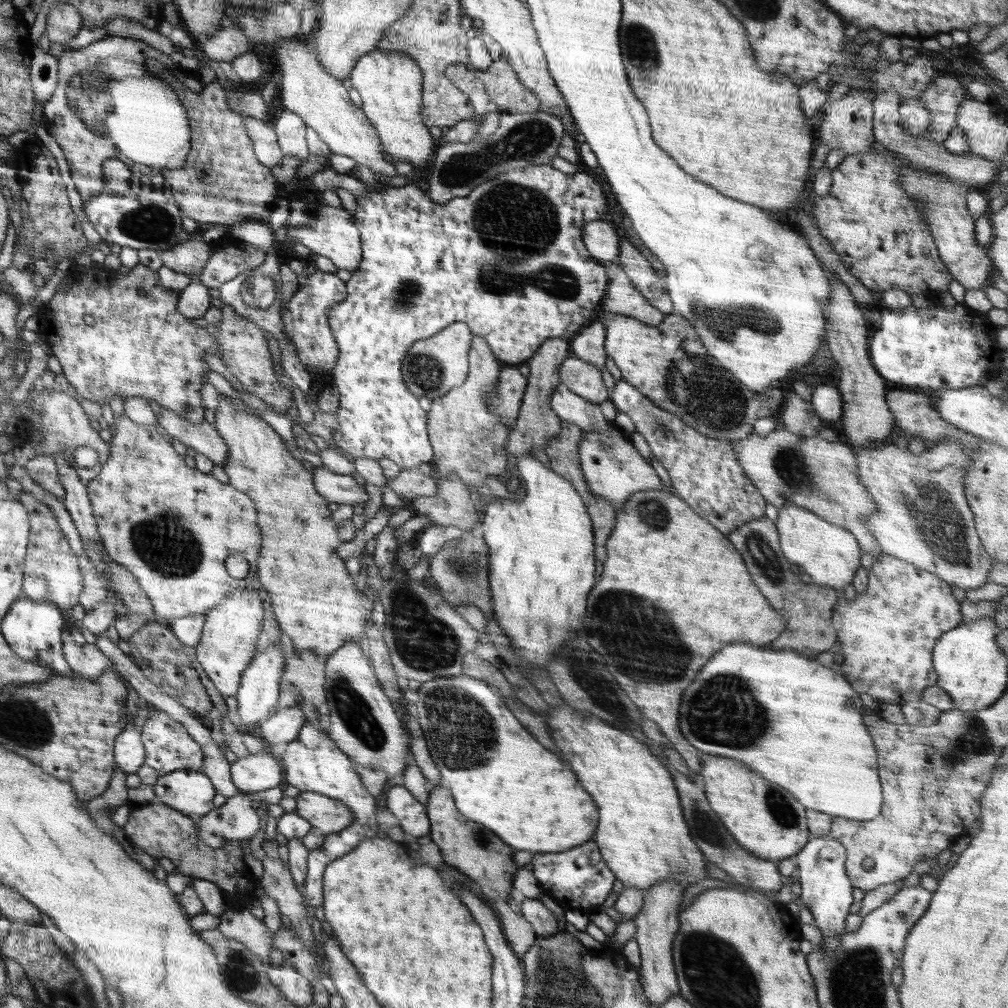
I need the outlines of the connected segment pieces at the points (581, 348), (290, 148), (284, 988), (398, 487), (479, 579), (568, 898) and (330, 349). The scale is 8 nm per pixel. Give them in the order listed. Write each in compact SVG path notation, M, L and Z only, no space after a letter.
M600 319L586 324L571 340L571 348L580 360L592 363L600 370L605 367L605 327Z
M286 108L278 116L278 120L273 126L280 152L284 156L298 158L302 166L306 161L310 161L306 142L306 126L298 114L294 114Z
M269 966L267 975L271 984L278 987L284 998L295 1005L308 1005L313 1002L313 990L310 979L298 974L291 966Z
M418 467L401 469L400 474L388 480L384 487L390 487L408 504L418 497L434 496L437 493L436 477L424 475Z
M468 531L462 538L455 542L444 543L440 551L430 559L430 569L425 573L424 578L434 579L434 584L442 589L443 594L449 599L448 603L461 603L466 600L484 616L494 616L494 605L492 605L492 590L487 581L489 572L489 550L488 545L483 541L477 531Z
M592 840L572 848L568 852L556 854L534 854L534 876L544 888L544 892L560 902L565 910L588 911L593 906L601 906L612 891L617 878L603 860L597 844Z
M318 271L309 275L305 284L292 295L290 302L281 308L283 333L294 345L305 370L311 373L313 385L319 388L319 394L332 391L332 372L339 355L339 348L333 337L327 314L329 308L333 304L342 302L346 295L346 283L337 274Z

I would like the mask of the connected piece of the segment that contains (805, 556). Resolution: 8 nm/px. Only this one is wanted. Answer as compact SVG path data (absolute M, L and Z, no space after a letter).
M786 505L779 509L775 527L787 562L797 564L800 570L811 576L815 584L832 589L845 589L852 584L856 570L861 568L862 554L857 538L850 531L842 530L807 508L796 505Z

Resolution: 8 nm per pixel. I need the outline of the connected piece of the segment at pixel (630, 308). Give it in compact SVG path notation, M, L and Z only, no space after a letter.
M621 266L613 268L610 279L608 297L601 305L606 312L635 318L648 326L658 326L664 320L667 314L660 312L640 294Z

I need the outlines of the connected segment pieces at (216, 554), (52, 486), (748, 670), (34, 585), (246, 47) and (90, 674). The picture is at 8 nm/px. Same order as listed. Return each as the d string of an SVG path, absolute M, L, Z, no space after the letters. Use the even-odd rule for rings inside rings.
M125 413L120 415L120 417L114 418L116 429L112 432L112 442L110 442L111 447L113 448L110 460L101 468L102 474L97 476L96 480L92 479L87 484L88 496L91 502L93 515L95 516L95 521L97 522L97 531L101 541L104 546L106 546L106 553L119 565L129 569L129 572L134 575L140 588L142 588L153 606L152 620L169 623L170 621L181 617L192 615L206 616L206 613L210 611L210 608L222 605L224 599L230 597L230 594L234 593L234 590L247 588L257 574L258 557L260 554L262 538L262 533L257 523L257 508L247 494L240 492L233 486L220 483L220 481L213 477L211 473L200 472L197 468L188 467L186 463L184 463L184 458L180 457L180 455L174 451L174 447L158 434L154 426L140 426L135 422L132 422ZM236 552L242 552L244 558L246 558L248 564L250 564L248 576L241 579L232 578L232 576L226 572L224 564L226 558L232 556L232 554L236 554Z
M35 455L25 464L28 476L44 490L62 500L65 490L61 483L57 464L53 457Z
M740 642L722 648L722 652L716 652L712 656L712 660L708 660L708 664L698 672L698 676L692 680L692 684L684 691L684 696L681 696L680 718L678 718L679 729L685 739L694 748L700 750L702 754L726 756L726 758L732 758L732 760L738 760L738 762L746 764L750 770L758 772L762 778L770 780L770 782L776 782L782 788L786 788L799 803L802 802L804 804L806 809L810 808L818 812L832 814L834 817L850 820L872 820L880 814L882 792L880 792L880 780L878 780L878 768L876 768L876 748L874 748L870 734L866 732L866 726L862 724L862 700L860 700L860 694L850 686L850 682L846 682L842 676L834 674L830 668L820 666L816 660L818 659L808 660L808 658L804 658L802 654L795 651L764 650L764 648L756 648L752 644L740 644Z
M23 491L17 499L28 509L30 536L26 559L25 586L23 595L32 601L48 601L54 603L67 616L71 616L72 608L78 605L82 590L85 588L85 576L82 576L78 557L70 548L69 540L63 535L56 517L41 501L36 500L29 492Z
M222 26L220 31L208 37L208 42L204 44L204 54L212 60L231 62L241 54L251 51L251 46L250 40L244 33L240 34L240 30Z
M66 640L65 660L74 672L90 680L99 677L104 669L114 669L112 661L98 650L94 643L80 646L75 641Z

